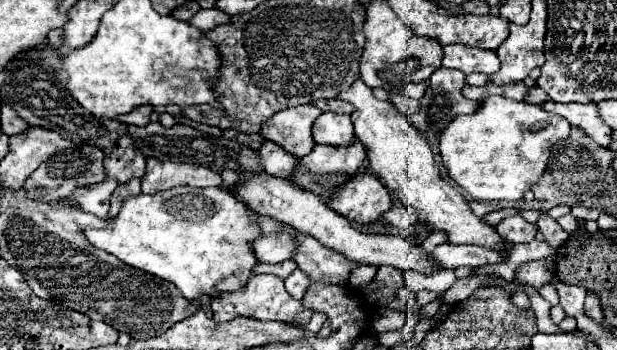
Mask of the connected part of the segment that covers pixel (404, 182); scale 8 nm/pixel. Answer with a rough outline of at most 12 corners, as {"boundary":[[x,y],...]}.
{"boundary":[[359,76],[339,96],[371,172],[449,244],[503,252],[427,140]]}

